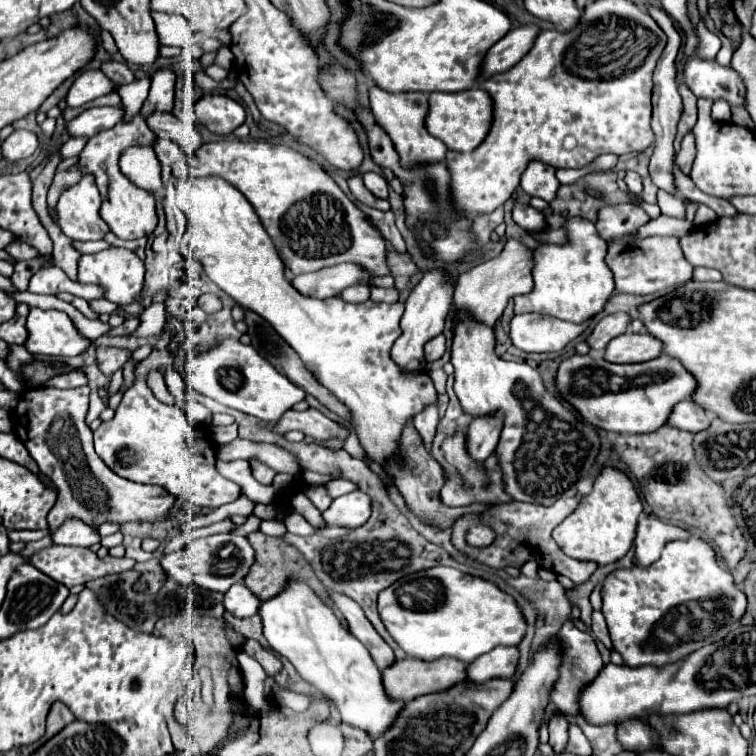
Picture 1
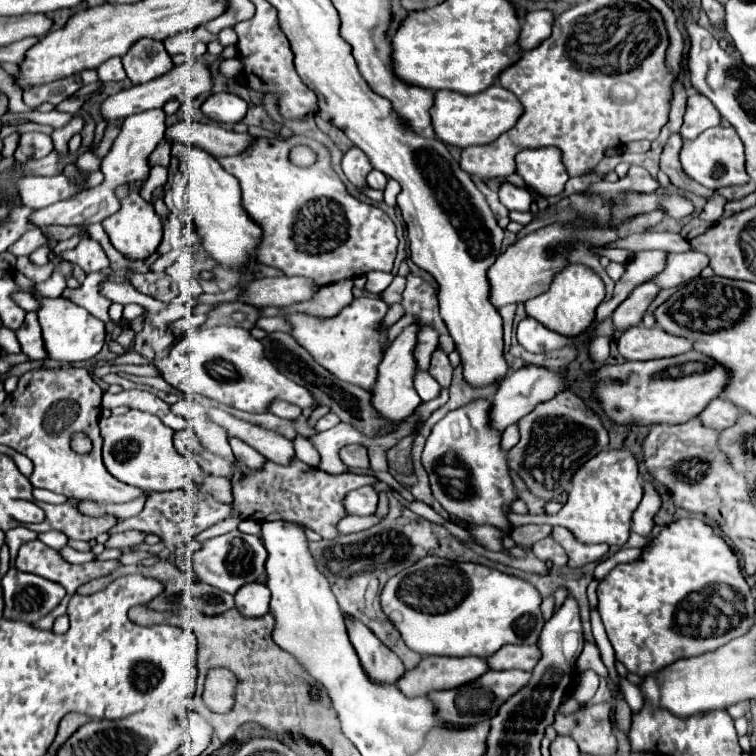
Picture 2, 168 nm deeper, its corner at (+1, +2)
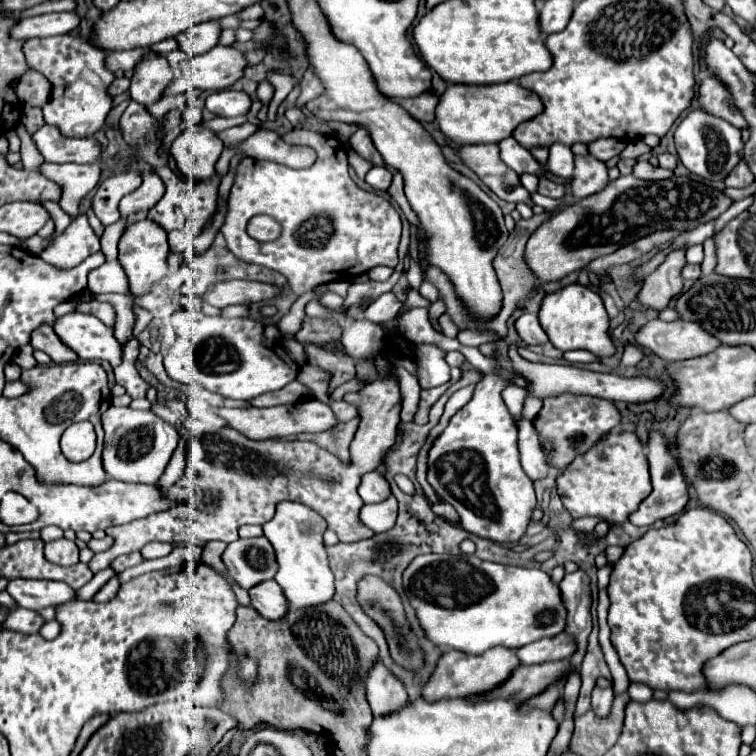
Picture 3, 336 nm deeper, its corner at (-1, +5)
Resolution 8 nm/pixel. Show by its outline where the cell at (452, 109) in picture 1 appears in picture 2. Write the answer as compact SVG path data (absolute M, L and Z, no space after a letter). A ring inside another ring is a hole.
M494 84L488 90L474 94L474 96L464 96L464 94L450 92L450 90L438 90L434 96L434 106L430 108L432 126L434 126L436 136L444 144L450 144L456 148L486 146L494 142L502 132L506 132L510 126L516 124L522 112L524 108L520 100L512 92L502 88L500 84Z

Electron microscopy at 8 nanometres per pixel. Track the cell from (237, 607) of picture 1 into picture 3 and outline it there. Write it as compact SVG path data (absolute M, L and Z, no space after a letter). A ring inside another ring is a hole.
M274 579L258 583L256 587L252 587L250 591L250 605L268 619L280 619L286 611L288 611L288 603L286 597L280 589L280 585L276 585Z

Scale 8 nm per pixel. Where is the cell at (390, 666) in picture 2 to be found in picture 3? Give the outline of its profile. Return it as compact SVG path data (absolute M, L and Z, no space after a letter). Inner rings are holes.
M378 659L370 667L364 679L366 697L374 715L396 711L408 703L404 683Z

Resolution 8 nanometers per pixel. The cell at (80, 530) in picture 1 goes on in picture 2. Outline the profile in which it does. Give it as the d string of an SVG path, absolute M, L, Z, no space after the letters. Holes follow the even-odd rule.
M44 532L44 534L38 534L38 538L40 538L46 546L50 546L50 548L54 548L54 550L64 548L66 542L68 542L66 534L62 534L62 532Z

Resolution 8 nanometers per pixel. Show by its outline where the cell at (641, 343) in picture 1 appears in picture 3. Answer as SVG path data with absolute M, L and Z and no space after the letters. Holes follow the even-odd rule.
M654 319L638 329L636 345L648 349L664 361L682 361L710 353L712 349L720 347L720 341L690 321L676 319L666 323Z

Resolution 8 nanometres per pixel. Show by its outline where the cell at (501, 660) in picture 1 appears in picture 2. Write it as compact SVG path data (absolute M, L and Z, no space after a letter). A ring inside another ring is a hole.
M504 646L488 658L490 670L532 670L540 660L538 646Z

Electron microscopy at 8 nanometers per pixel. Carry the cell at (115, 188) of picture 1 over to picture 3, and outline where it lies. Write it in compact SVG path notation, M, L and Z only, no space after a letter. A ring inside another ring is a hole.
M144 219L144 221L128 225L124 229L122 237L120 237L118 251L120 251L118 253L118 261L120 261L120 265L124 267L124 271L128 275L128 283L130 283L132 295L142 295L142 293L150 291L152 283L162 279L164 275L168 275L166 255L168 255L170 247L168 247L166 231L158 223L154 223L150 219Z

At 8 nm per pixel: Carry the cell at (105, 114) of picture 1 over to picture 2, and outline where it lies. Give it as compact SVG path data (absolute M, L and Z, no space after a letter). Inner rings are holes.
M188 58L182 66L174 66L172 72L168 72L166 76L160 76L148 84L140 84L140 86L132 86L132 90L122 90L114 96L110 96L108 100L104 100L102 104L102 116L106 120L114 120L114 118L126 118L130 114L136 112L144 112L144 110L152 110L152 108L162 108L168 100L192 100L204 92L208 92L212 88L212 74L210 68L202 62L198 62L196 58Z

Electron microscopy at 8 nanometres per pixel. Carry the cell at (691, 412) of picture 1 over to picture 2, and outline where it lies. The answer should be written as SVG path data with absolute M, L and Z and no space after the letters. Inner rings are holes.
M716 398L716 400L712 400L708 404L708 408L698 418L708 428L726 430L726 428L730 428L730 426L736 424L736 420L738 420L740 414L742 414L742 410L736 404L730 404L730 400L724 400L724 398Z

